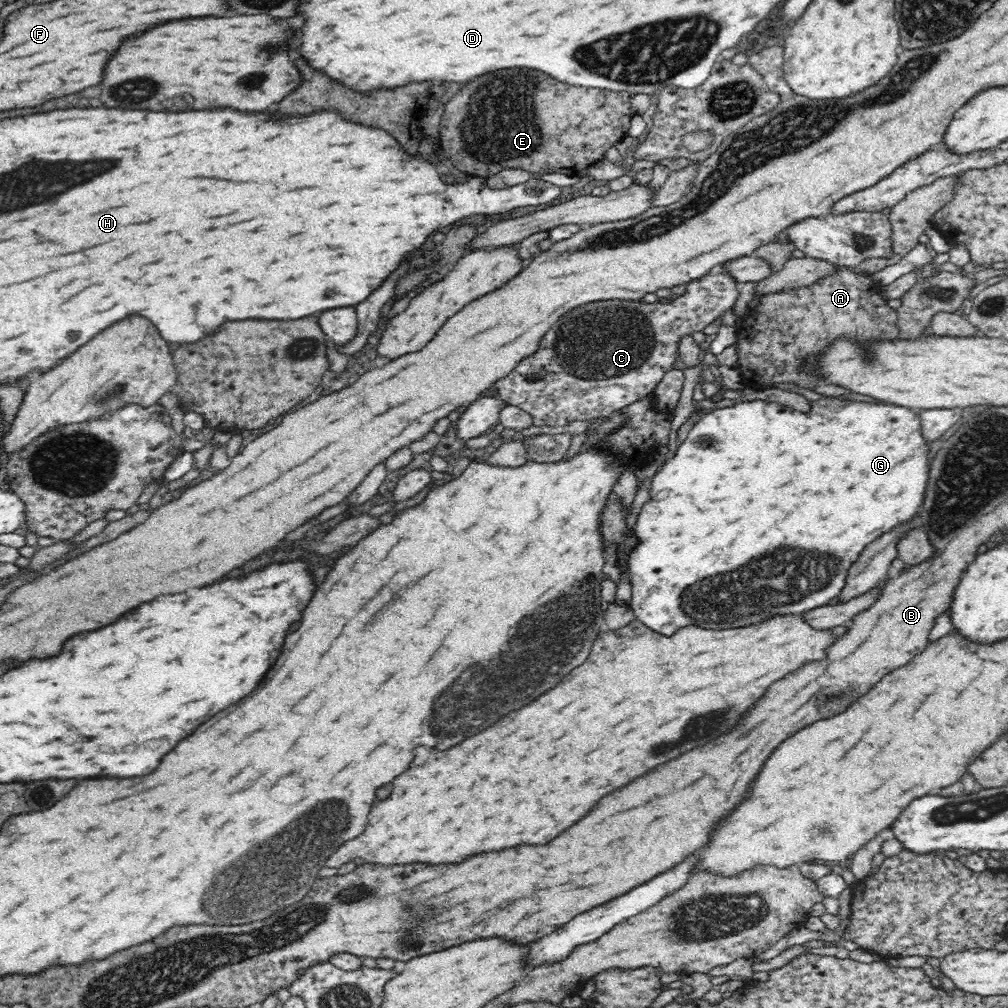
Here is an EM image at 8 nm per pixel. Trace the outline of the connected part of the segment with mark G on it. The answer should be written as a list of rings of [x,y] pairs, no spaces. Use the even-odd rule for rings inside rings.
[[[838,398],[816,400],[812,402],[812,410],[806,414],[762,400],[742,401],[730,407],[706,411],[678,446],[674,456],[663,462],[660,472],[653,474],[650,500],[638,514],[638,522],[633,530],[638,544],[629,552],[627,562],[632,586],[628,607],[635,618],[654,632],[672,636],[678,628],[690,624],[710,630],[740,628],[776,615],[802,614],[806,610],[826,605],[830,598],[840,594],[850,567],[864,548],[880,535],[894,530],[898,524],[914,518],[919,511],[931,465],[931,460],[928,460],[928,444],[923,439],[920,426],[919,415],[908,408],[892,404],[848,402]]]

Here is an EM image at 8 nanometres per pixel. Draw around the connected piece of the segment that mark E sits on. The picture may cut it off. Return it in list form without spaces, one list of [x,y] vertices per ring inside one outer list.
[[[512,68],[512,70],[498,70],[498,72],[490,72],[480,76],[474,82],[468,82],[456,96],[450,98],[450,102],[446,102],[446,110],[442,114],[442,122],[440,122],[440,138],[439,144],[443,154],[450,159],[450,162],[460,172],[464,172],[469,176],[490,176],[504,170],[505,168],[524,169],[530,173],[536,174],[556,174],[564,173],[568,176],[582,174],[582,171],[594,162],[604,159],[604,153],[608,148],[614,146],[619,140],[623,140],[628,134],[630,128],[630,119],[633,117],[633,108],[629,102],[631,94],[626,91],[612,91],[603,88],[592,87],[576,87],[568,86],[568,84],[560,84],[558,80],[552,80],[548,74],[544,72],[536,72],[536,70],[528,70],[528,68]]]

